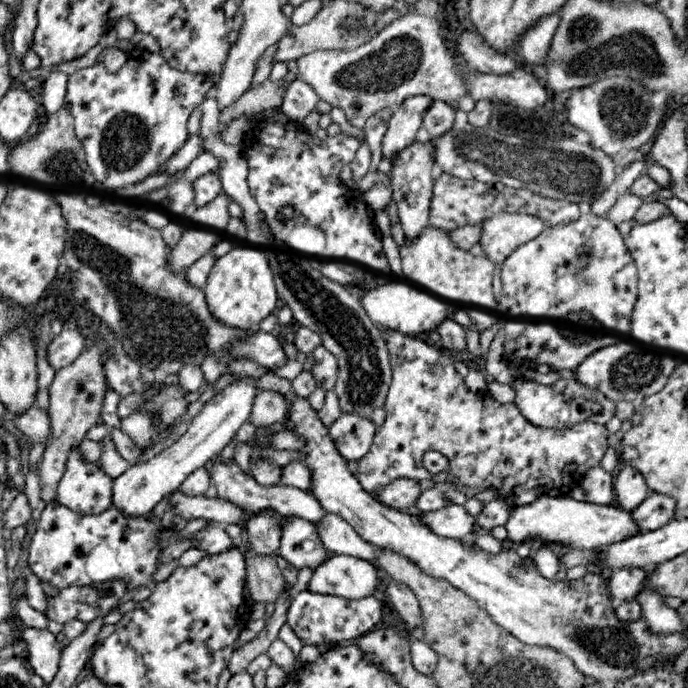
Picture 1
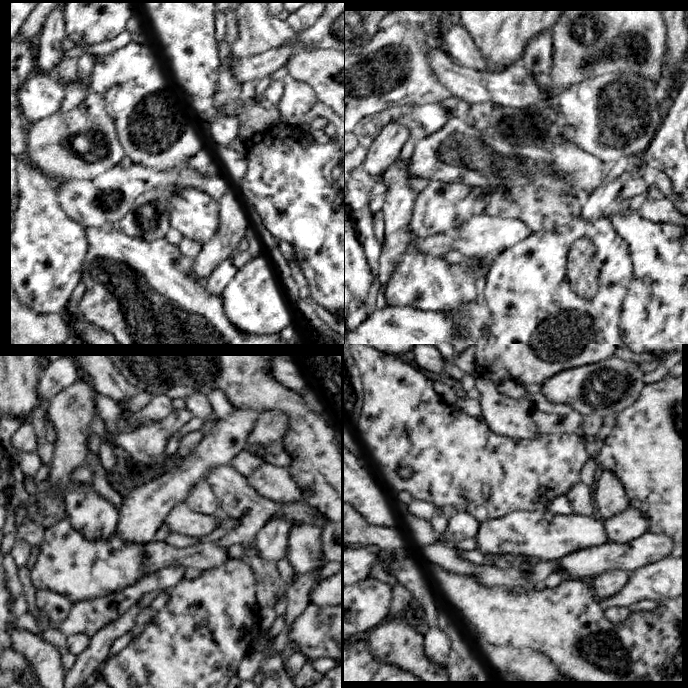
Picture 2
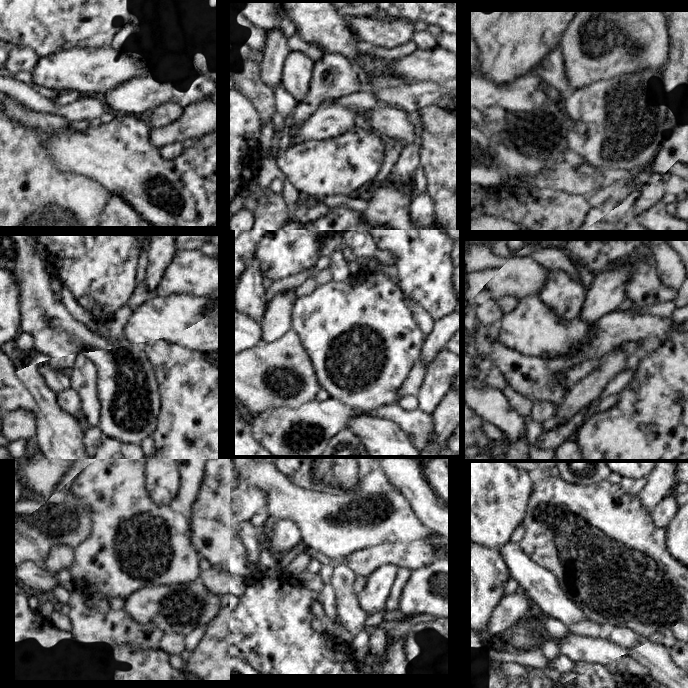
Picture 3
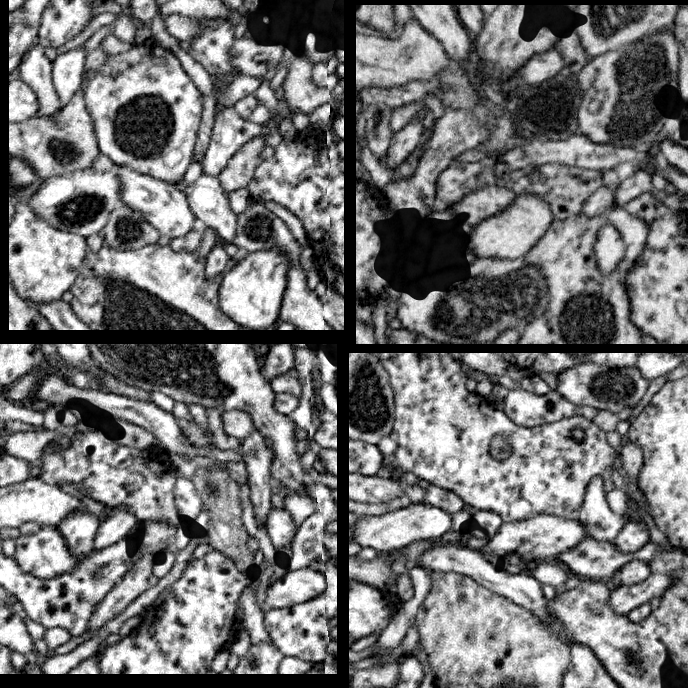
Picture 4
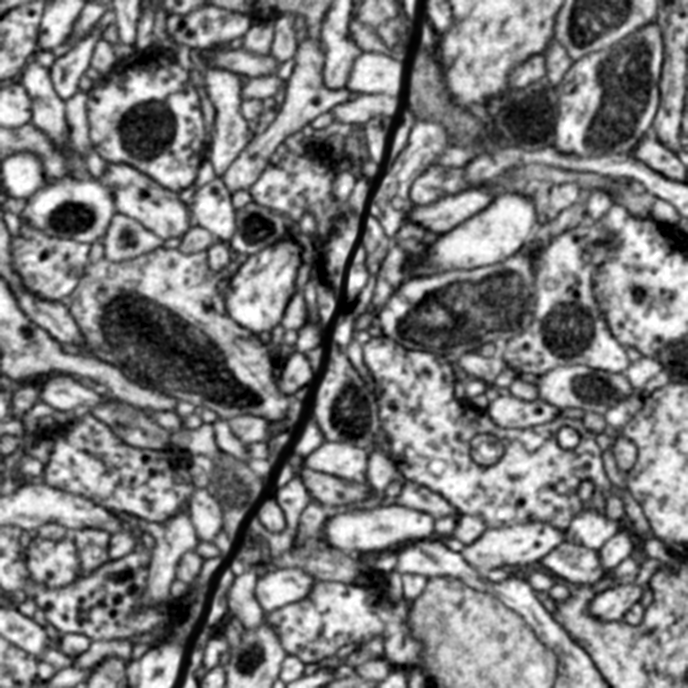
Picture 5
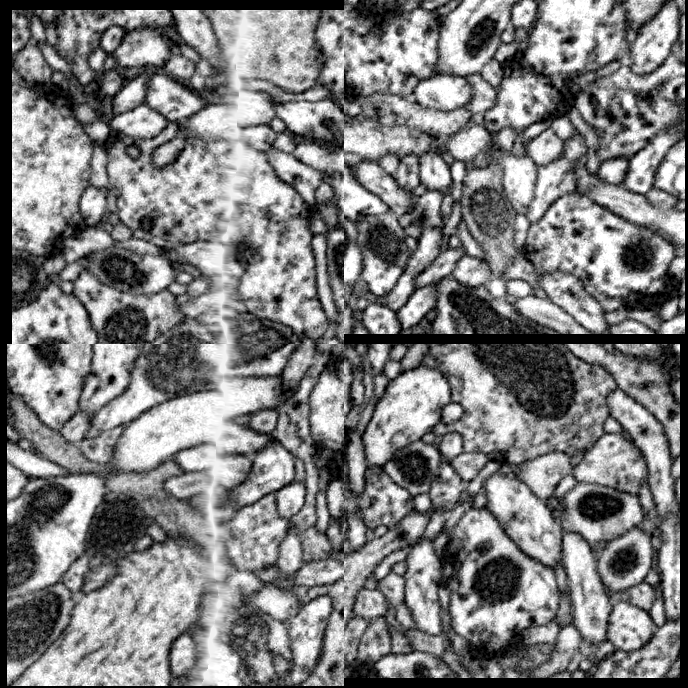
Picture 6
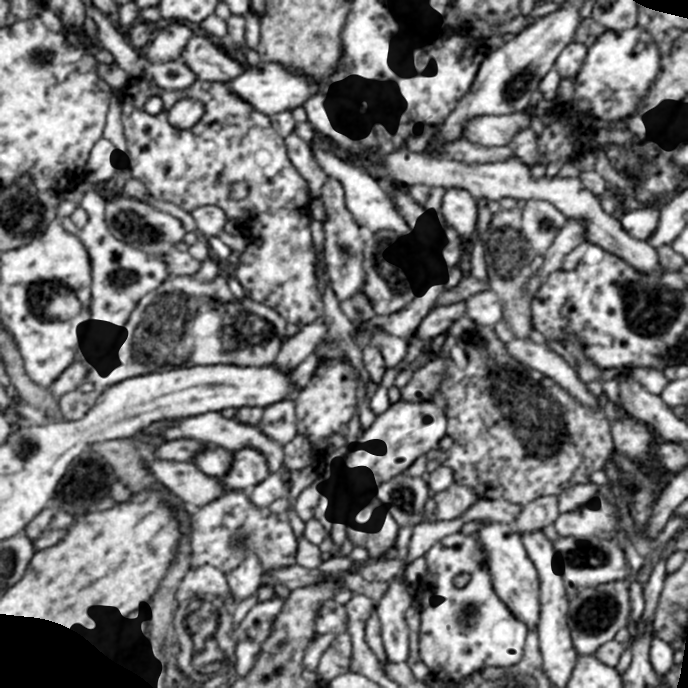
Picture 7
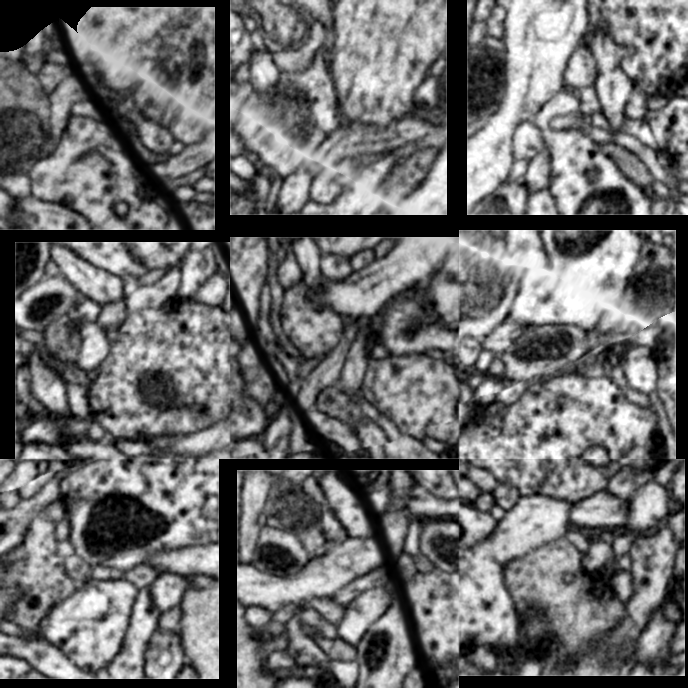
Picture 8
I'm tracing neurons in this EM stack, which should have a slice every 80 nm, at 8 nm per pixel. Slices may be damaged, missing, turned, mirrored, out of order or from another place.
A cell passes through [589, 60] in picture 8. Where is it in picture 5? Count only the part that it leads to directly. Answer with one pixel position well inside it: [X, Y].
[650, 152]

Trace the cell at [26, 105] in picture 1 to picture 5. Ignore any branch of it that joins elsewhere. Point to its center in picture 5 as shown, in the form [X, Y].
[12, 106]

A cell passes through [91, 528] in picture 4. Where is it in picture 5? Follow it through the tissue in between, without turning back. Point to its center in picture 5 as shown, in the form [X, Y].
[93, 545]

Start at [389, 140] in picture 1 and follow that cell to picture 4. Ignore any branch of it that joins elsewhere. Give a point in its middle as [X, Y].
[401, 143]

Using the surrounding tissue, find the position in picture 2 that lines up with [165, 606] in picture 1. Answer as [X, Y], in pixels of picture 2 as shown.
[171, 620]

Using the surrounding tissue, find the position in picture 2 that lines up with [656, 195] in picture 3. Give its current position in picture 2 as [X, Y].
[628, 199]

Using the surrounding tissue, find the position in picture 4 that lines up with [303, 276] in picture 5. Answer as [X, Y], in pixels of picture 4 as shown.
[301, 271]

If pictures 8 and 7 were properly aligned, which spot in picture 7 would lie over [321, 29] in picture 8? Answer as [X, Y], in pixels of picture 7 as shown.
[170, 596]

